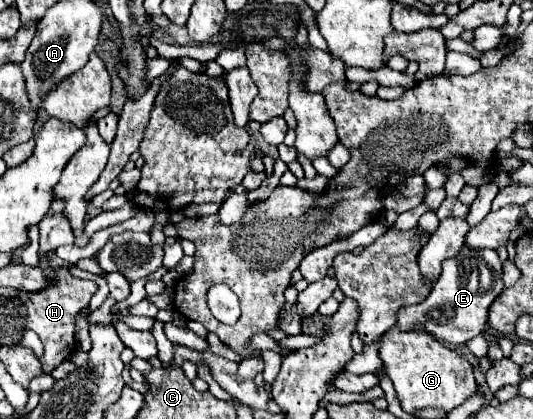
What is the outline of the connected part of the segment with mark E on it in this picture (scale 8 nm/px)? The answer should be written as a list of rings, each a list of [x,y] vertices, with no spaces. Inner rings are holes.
[[[464,247],[442,267],[442,275],[422,303],[398,309],[396,327],[400,327],[402,331],[422,327],[430,335],[446,343],[464,345],[488,327],[488,309],[504,289],[502,263],[498,261],[496,251],[474,251],[470,247]]]

